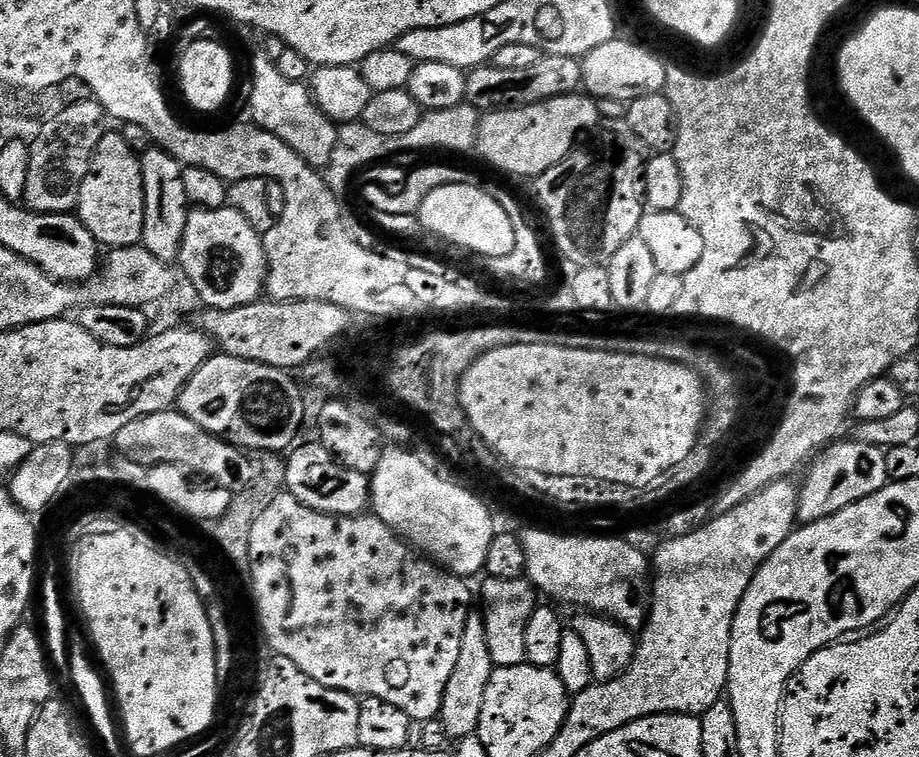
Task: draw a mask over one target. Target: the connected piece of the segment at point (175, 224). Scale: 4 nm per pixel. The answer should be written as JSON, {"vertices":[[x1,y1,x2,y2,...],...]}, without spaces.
{"vertices":[[152,146,148,153,143,153,140,169,144,175,143,247,148,248,159,260,179,261,184,247,184,234,188,230,190,211,190,201,184,185,185,165,163,148]]}

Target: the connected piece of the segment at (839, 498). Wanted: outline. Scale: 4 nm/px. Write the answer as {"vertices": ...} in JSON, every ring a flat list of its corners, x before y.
{"vertices":[[849,438,845,444,833,442,823,449,811,461,812,469,808,472,808,481,800,493,799,519,804,524,812,524,815,520,826,518,846,506,856,504,862,498,870,498,878,490,890,483,888,476,888,456,885,449,870,446,855,438]]}

